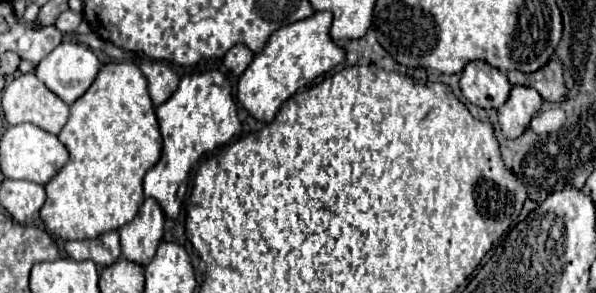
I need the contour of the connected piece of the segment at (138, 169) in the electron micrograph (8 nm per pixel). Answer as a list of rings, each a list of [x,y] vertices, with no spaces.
[[[106,62],[100,66],[92,86],[70,106],[70,118],[62,132],[60,142],[68,148],[70,160],[66,166],[46,184],[46,202],[40,216],[54,236],[62,240],[88,240],[104,232],[118,230],[138,214],[144,202],[142,178],[162,154],[162,136],[154,112],[154,104],[148,94],[148,80],[134,62]]]

